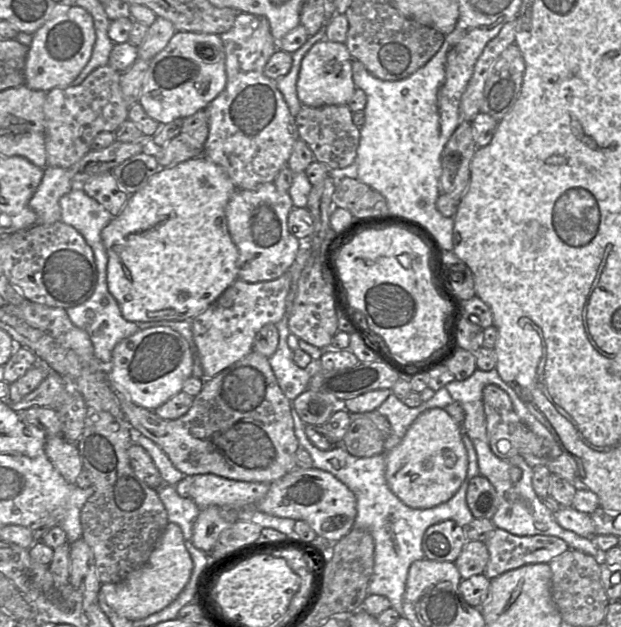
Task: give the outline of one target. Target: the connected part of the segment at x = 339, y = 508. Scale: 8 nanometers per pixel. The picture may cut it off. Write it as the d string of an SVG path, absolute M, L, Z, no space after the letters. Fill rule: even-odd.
M296 467L284 477L270 483L267 494L256 508L272 516L302 520L320 536L336 543L353 528L357 515L354 493L329 472Z

